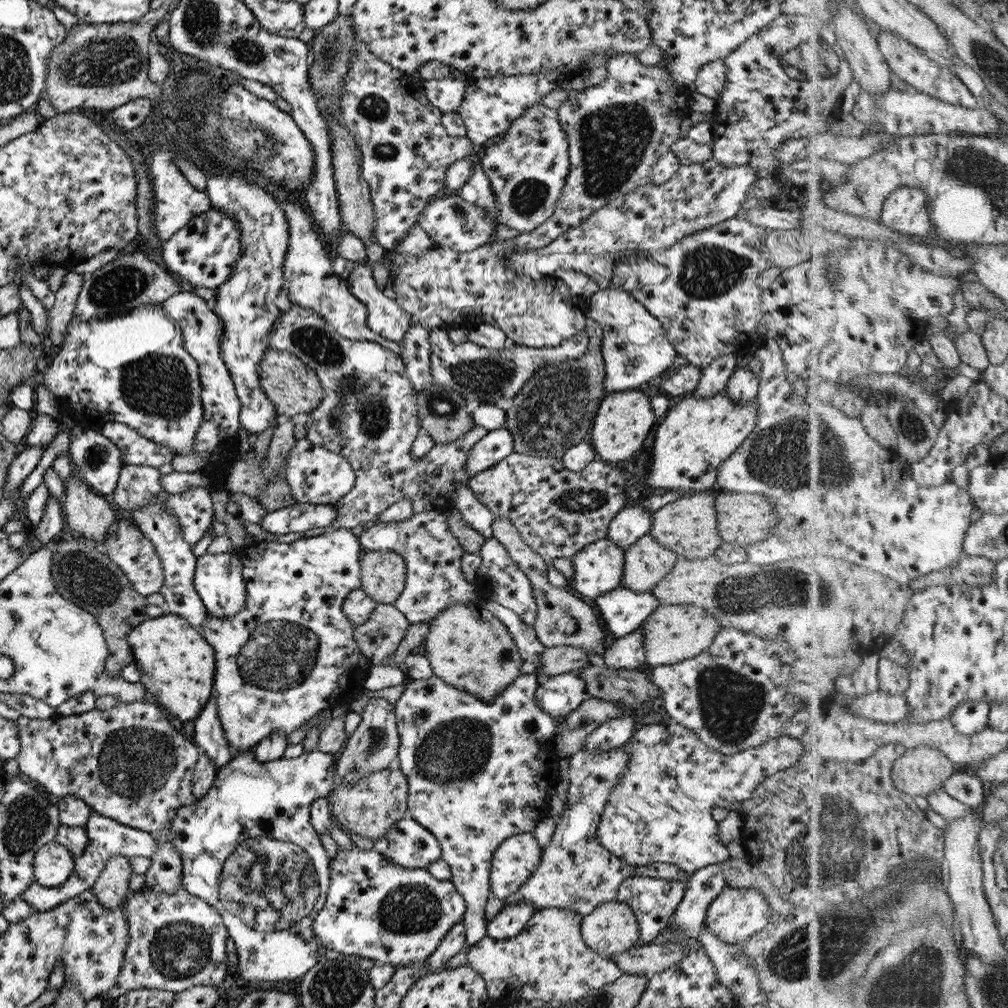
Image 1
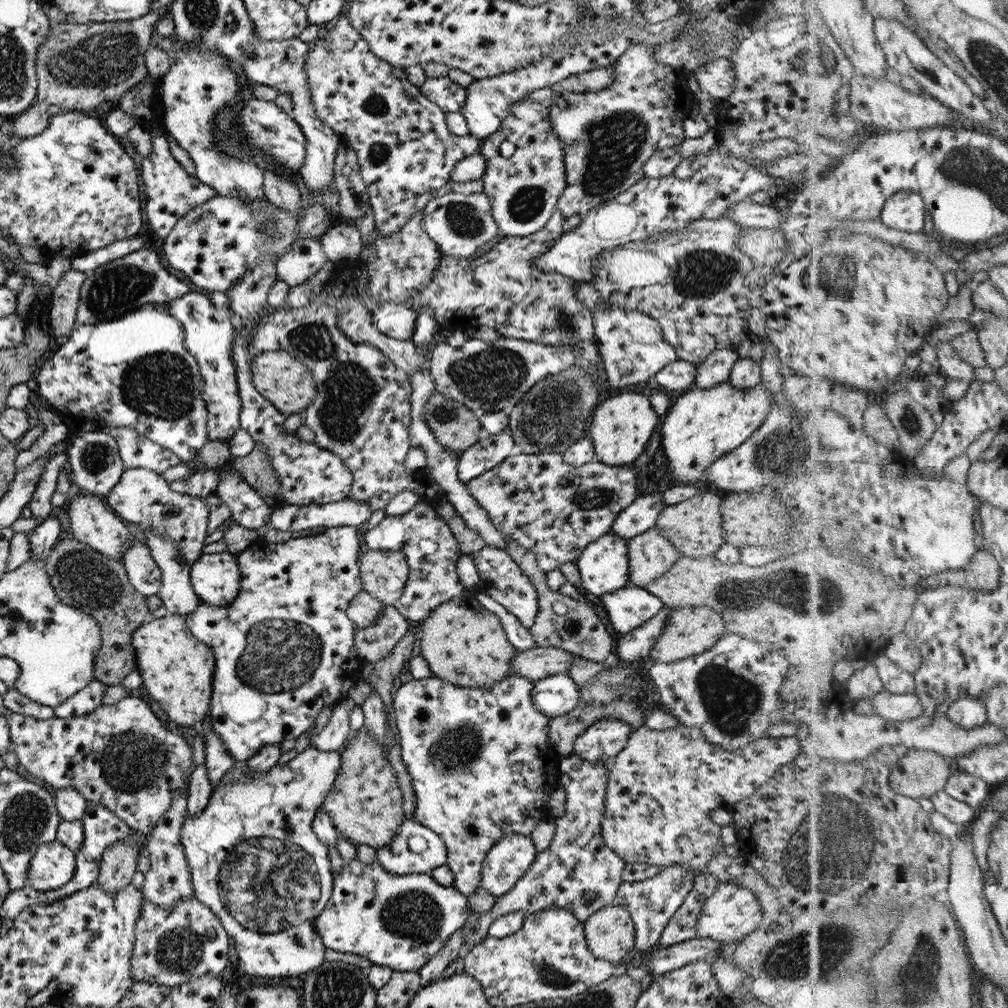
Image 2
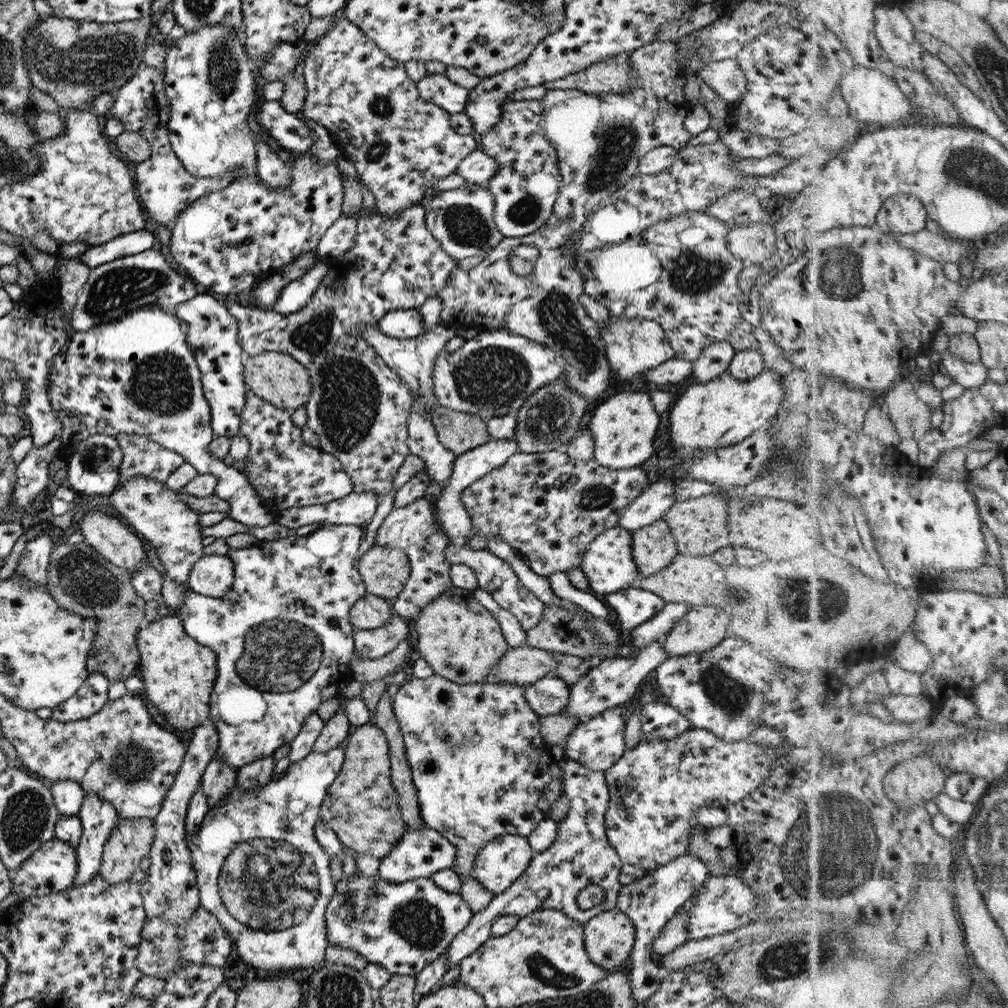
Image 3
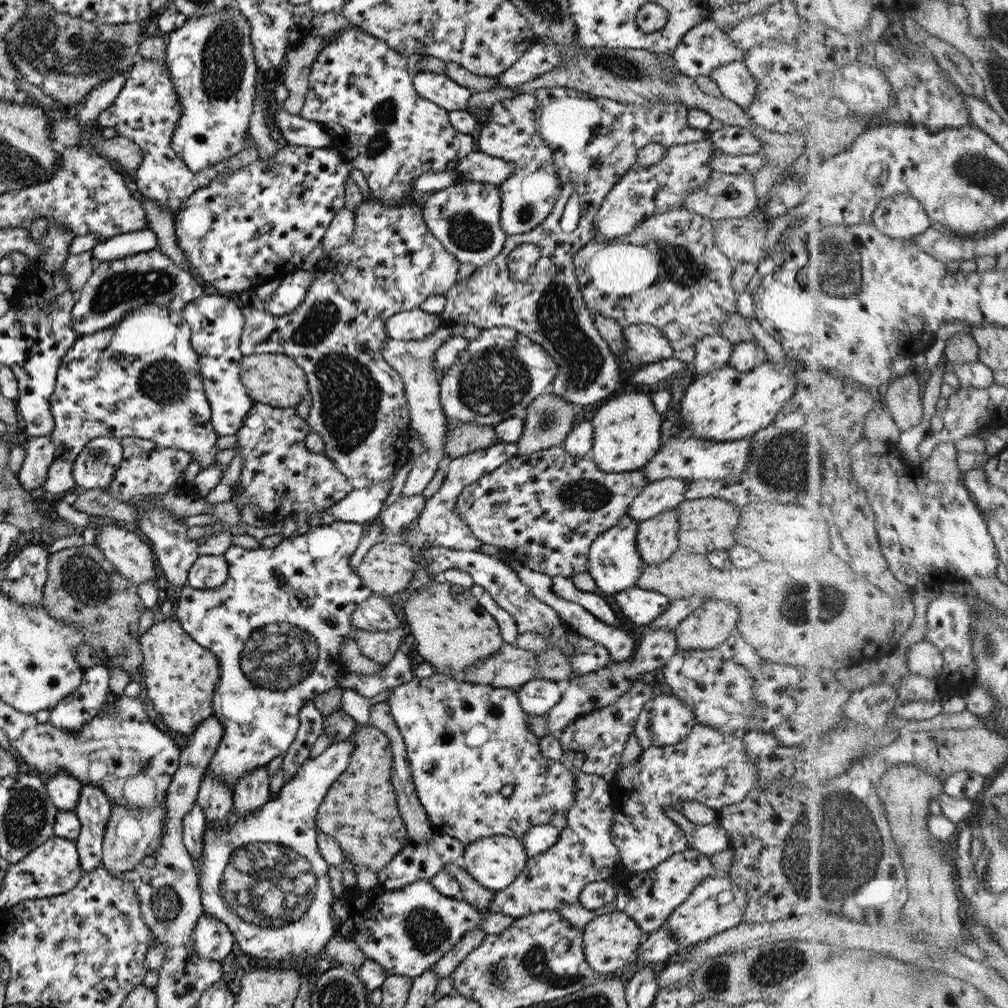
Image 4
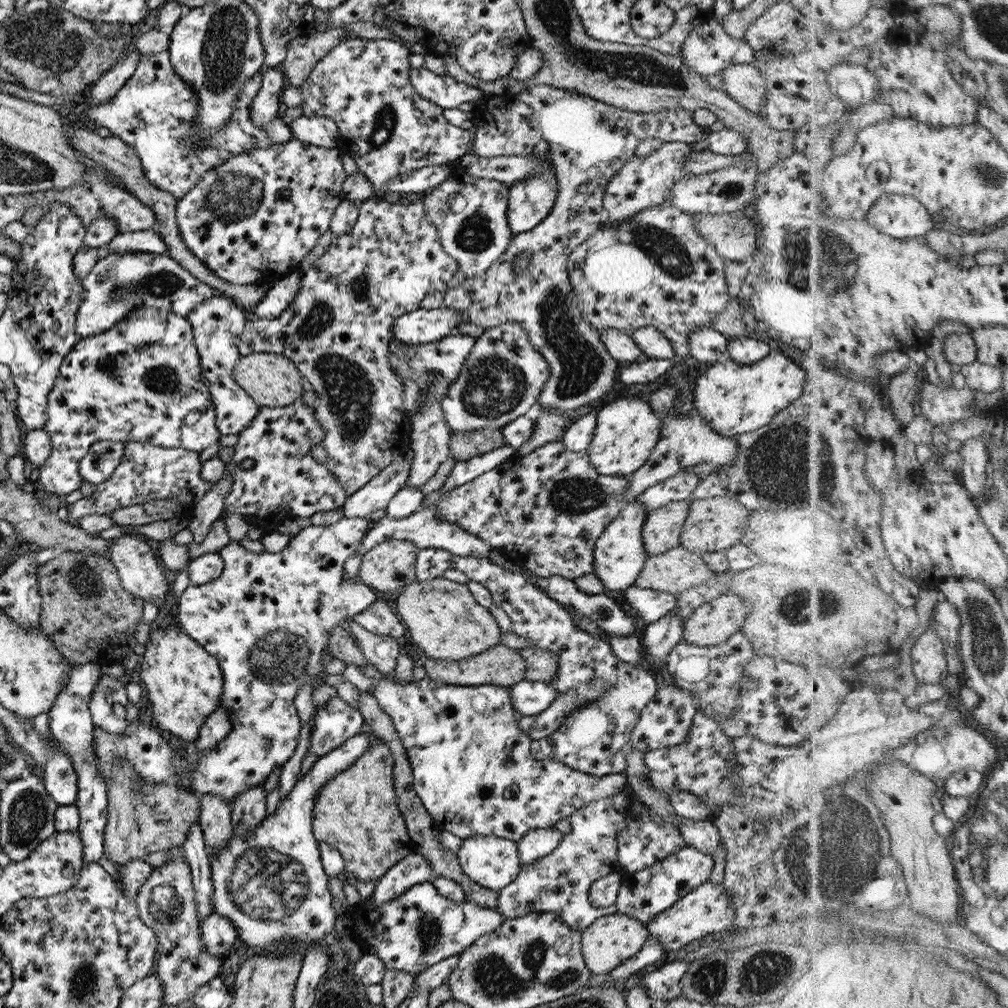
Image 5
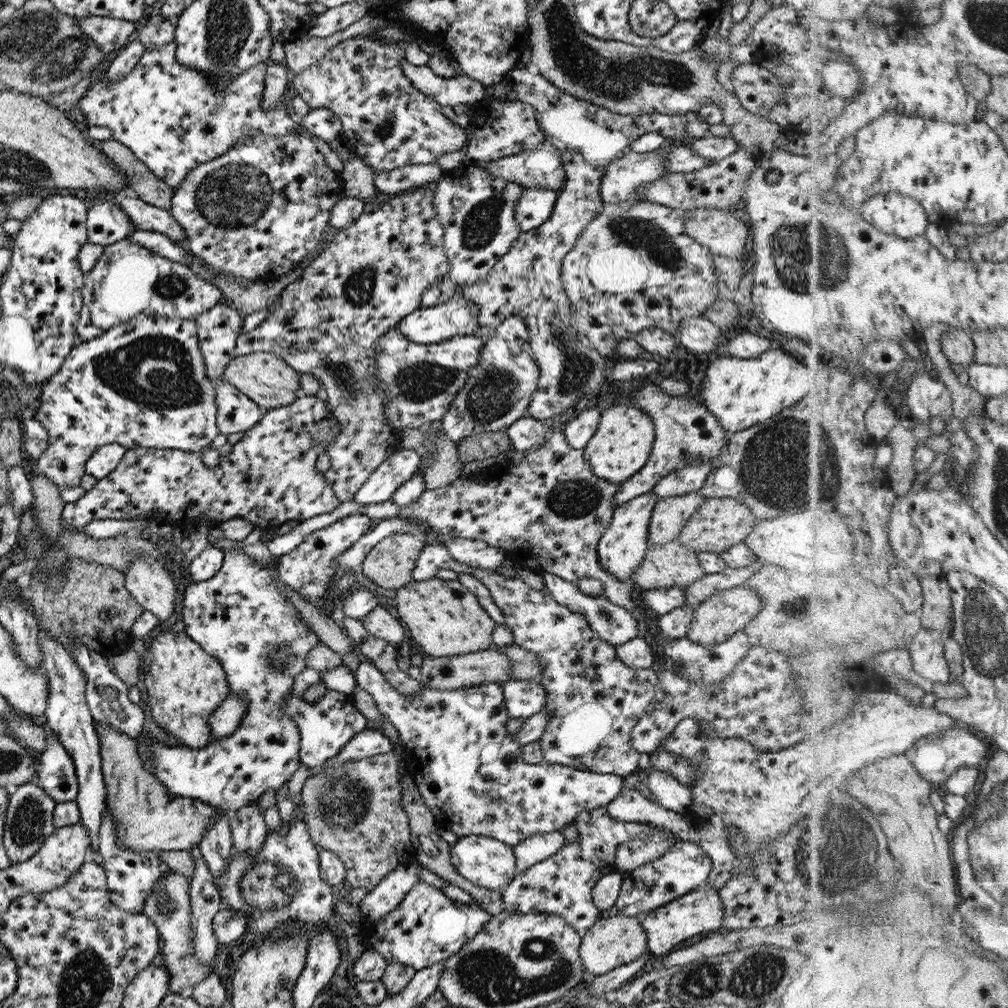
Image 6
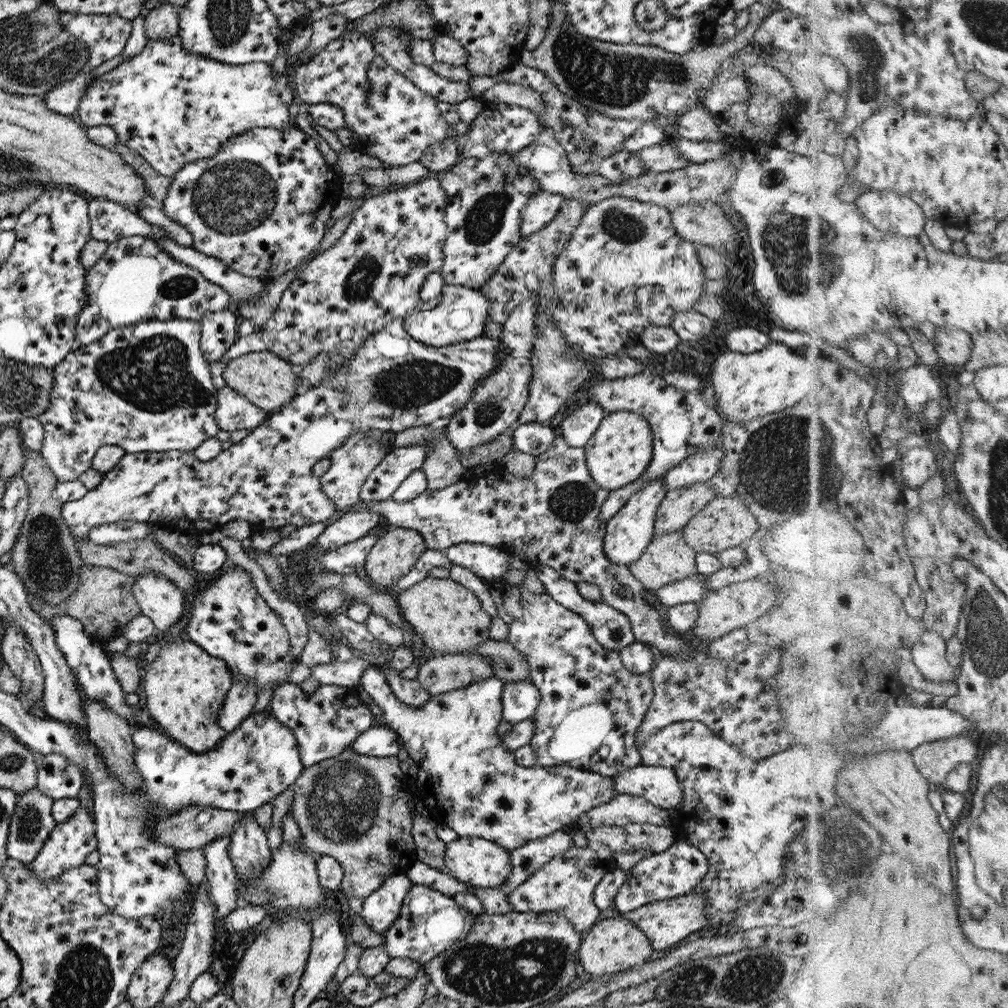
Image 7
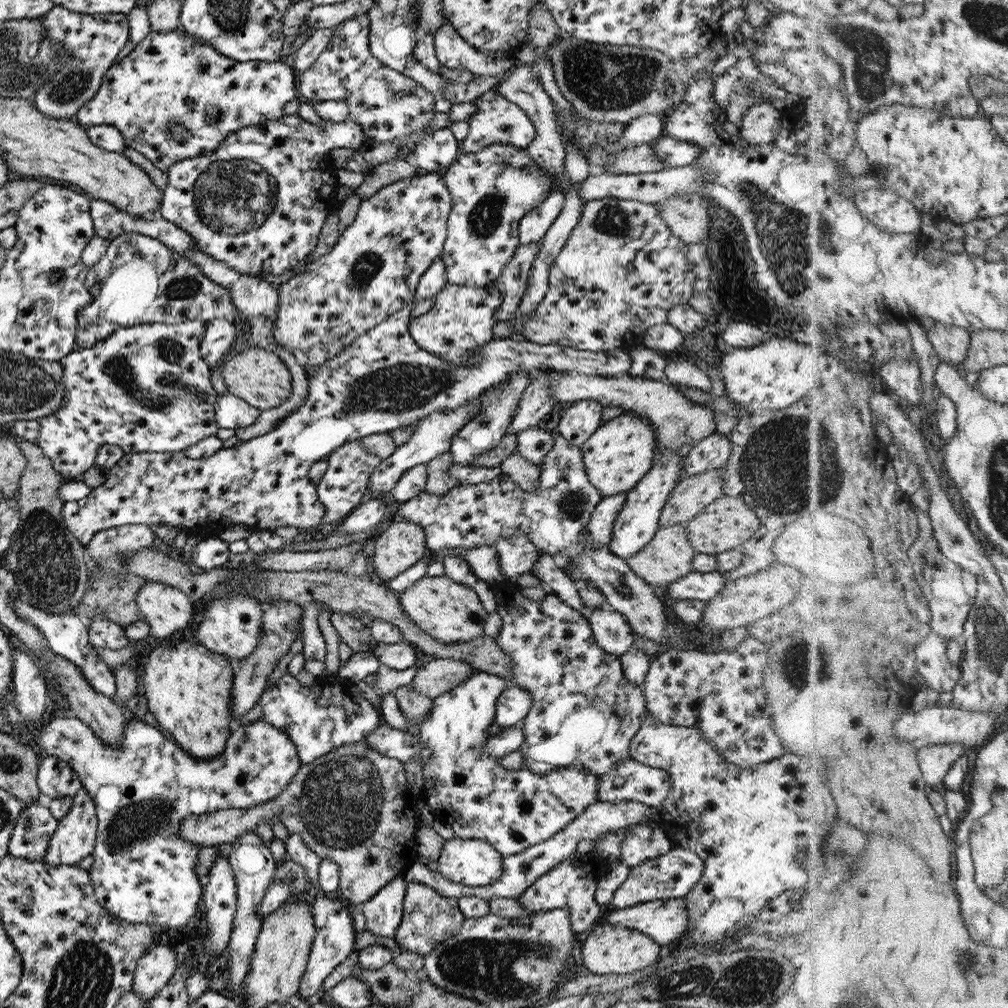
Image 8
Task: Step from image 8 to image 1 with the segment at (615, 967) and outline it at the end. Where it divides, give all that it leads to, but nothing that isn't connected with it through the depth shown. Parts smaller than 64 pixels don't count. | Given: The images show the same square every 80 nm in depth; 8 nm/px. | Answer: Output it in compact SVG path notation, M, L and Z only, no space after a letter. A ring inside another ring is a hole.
M617 901L599 904L580 924L583 943L597 956L609 959L637 943L639 930L629 906Z

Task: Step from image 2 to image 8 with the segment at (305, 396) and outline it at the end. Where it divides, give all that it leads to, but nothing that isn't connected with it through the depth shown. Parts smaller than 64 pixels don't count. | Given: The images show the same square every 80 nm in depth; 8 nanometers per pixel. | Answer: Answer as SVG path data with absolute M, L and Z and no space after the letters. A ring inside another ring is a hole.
M251 346L227 358L220 372L226 391L241 397L247 405L259 411L270 410L281 405L289 396L291 377L283 362L271 351Z

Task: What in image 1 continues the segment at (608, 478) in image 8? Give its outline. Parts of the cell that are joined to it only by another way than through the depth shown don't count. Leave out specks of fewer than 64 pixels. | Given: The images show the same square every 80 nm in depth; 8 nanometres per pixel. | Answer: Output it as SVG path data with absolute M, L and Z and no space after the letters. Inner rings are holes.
M627 389L607 392L600 398L591 425L591 444L593 451L603 462L617 464L626 458L634 458L642 447L642 442L655 426L655 416L651 411L650 397L641 391Z

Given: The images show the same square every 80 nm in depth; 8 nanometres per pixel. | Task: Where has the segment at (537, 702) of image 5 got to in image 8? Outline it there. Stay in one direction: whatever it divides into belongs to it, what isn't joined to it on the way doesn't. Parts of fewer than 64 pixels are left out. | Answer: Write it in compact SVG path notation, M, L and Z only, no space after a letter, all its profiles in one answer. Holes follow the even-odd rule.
M510 684L497 697L493 723L504 729L521 722L529 712L531 701L532 696L527 690Z

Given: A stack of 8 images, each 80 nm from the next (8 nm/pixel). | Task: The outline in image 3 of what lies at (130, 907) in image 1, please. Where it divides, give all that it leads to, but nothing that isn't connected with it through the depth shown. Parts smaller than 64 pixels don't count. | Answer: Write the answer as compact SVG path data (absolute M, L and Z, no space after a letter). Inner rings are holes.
M200 905L195 908L193 916L189 916L187 922L181 922L179 926L167 924L161 918L145 919L144 922L140 933L141 944L137 948L135 960L136 969L143 977L154 976L165 980L172 970L187 967L187 965L207 965L207 967L219 969L224 967L232 940L225 928L222 928L219 922Z

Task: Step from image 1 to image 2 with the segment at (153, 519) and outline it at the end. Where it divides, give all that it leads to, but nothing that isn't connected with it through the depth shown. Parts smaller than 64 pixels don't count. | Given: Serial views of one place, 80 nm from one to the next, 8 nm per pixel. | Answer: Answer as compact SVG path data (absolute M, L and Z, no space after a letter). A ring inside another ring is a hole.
M143 529L149 555L160 570L160 585L157 596L167 614L185 617L192 614L198 605L190 585L190 566L177 556L177 546L149 529Z

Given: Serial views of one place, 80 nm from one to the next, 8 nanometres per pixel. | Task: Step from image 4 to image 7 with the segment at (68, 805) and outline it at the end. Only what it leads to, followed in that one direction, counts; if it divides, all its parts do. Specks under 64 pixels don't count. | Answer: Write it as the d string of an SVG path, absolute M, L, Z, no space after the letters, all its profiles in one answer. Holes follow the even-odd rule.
M59 753L45 755L36 769L36 789L51 800L77 798L83 784L80 770Z

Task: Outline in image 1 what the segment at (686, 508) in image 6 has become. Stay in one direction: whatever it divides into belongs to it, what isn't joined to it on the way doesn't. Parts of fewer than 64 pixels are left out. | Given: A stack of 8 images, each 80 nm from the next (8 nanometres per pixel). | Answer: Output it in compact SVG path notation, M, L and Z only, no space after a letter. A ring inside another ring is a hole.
M646 533L624 550L620 586L635 592L647 592L665 576L678 557L661 547Z

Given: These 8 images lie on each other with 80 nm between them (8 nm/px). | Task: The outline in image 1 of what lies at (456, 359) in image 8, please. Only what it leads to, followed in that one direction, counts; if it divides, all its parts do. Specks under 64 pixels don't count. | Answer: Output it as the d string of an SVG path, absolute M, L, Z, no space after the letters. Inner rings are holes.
M358 264L345 279L349 292L365 305L366 325L371 332L387 341L397 342L411 326L410 316L394 301L393 297L380 291L371 276L371 267Z

